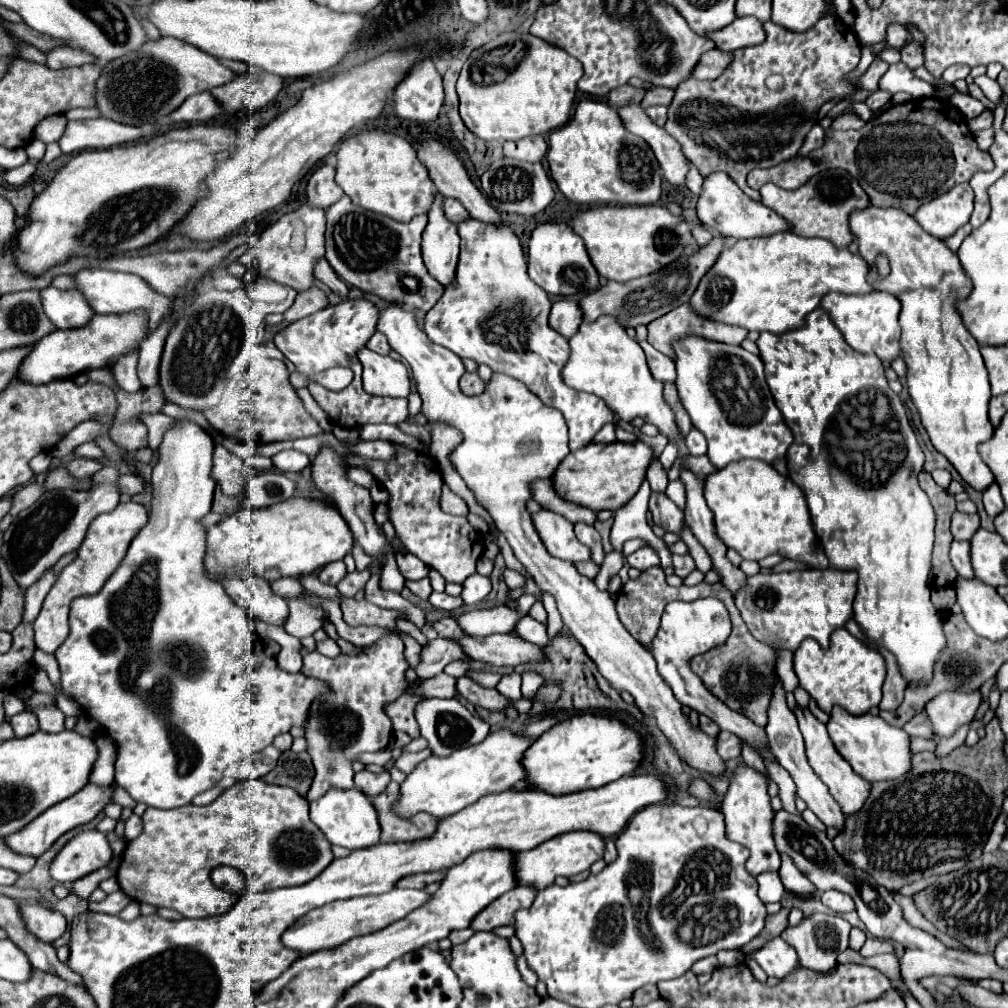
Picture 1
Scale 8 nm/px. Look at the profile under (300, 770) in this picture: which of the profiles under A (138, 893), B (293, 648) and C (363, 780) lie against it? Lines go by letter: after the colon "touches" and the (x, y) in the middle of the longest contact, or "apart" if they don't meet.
A: touches (284, 786)
B: apart
C: apart

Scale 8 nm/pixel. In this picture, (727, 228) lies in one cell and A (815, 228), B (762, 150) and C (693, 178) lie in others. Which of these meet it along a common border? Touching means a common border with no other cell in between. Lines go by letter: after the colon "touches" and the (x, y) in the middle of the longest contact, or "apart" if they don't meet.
A: touches (777, 214)
B: touches (731, 179)
C: touches (702, 186)

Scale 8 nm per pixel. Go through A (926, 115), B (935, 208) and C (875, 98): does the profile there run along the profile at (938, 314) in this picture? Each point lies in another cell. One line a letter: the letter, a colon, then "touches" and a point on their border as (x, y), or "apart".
A: touches (893, 207)
B: touches (925, 230)
C: apart

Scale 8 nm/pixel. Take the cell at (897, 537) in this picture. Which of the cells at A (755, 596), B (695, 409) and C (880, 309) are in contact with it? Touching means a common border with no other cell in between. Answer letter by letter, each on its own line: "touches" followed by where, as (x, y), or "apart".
A: touches (856, 584)
B: touches (776, 405)
C: touches (846, 339)

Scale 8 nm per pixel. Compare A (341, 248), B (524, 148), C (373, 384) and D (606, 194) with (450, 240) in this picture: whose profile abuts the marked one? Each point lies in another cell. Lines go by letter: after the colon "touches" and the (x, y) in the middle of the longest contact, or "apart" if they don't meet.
A: touches (423, 258)
B: apart
C: apart
D: apart

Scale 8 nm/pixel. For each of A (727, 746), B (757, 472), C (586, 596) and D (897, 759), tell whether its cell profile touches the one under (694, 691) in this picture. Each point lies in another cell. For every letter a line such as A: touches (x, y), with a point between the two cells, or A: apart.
A: touches (732, 733)
B: apart
C: touches (663, 679)
D: apart

